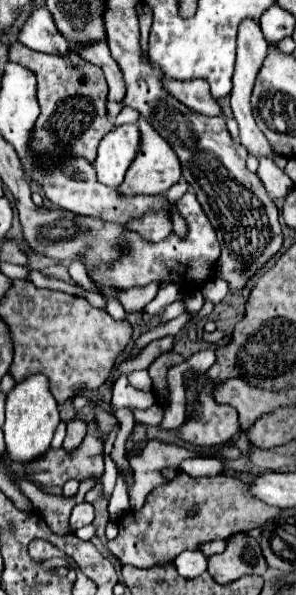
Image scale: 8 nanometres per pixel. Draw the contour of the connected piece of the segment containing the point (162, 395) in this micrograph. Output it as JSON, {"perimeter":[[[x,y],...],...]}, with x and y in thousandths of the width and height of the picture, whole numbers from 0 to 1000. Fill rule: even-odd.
{"perimeter":[[[574,590],[574,593],[541,597],[541,600],[507,613],[507,620],[500,620],[500,627],[507,627],[514,640],[520,640],[520,661],[527,661],[527,667],[534,667],[541,677],[554,677],[554,674],[561,674],[561,664],[568,664],[568,647],[561,647],[568,617],[601,613],[601,610],[615,610],[615,600],[608,600],[601,593],[588,593],[588,590]]]}

